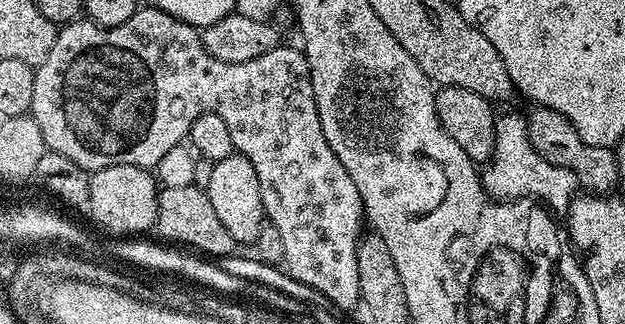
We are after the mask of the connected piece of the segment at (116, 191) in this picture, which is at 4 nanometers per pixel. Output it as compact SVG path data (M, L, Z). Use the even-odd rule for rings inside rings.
M113 165L91 175L87 207L91 215L104 227L104 232L119 237L131 237L134 231L147 231L155 227L160 188L148 168L137 165Z

